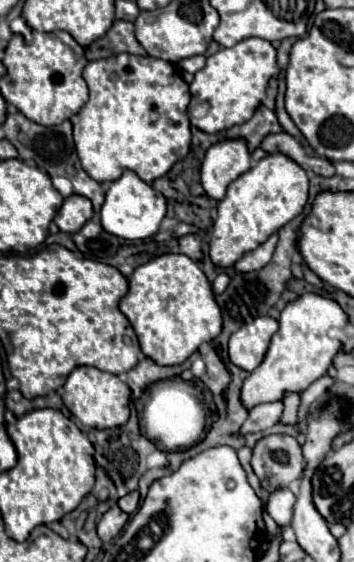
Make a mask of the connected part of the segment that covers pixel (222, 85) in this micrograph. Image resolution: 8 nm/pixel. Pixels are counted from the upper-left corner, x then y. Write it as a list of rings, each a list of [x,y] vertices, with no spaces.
[[[244,39],[230,49],[210,55],[204,69],[190,83],[190,123],[204,133],[226,131],[232,125],[246,123],[266,97],[268,81],[276,73],[276,49],[266,39]]]

